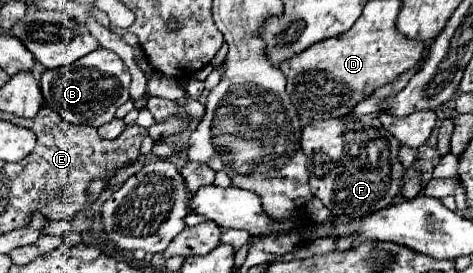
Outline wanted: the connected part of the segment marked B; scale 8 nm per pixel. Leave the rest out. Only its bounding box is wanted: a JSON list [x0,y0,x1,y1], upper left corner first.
[41,46,131,128]

